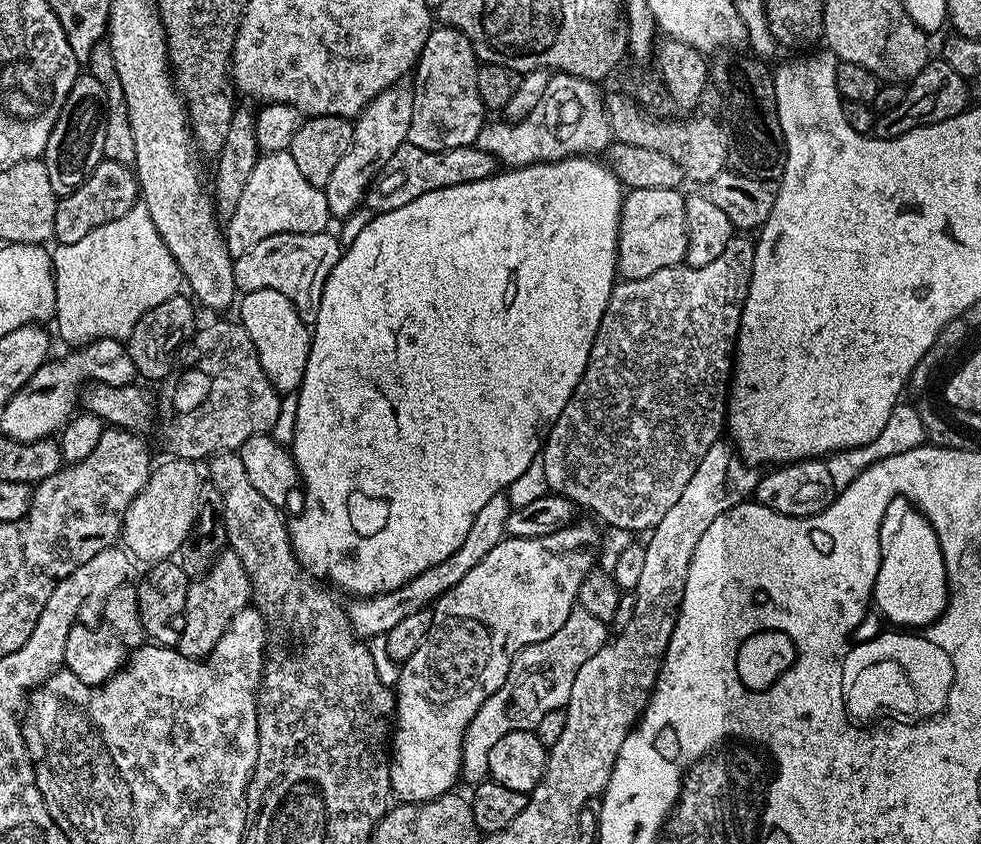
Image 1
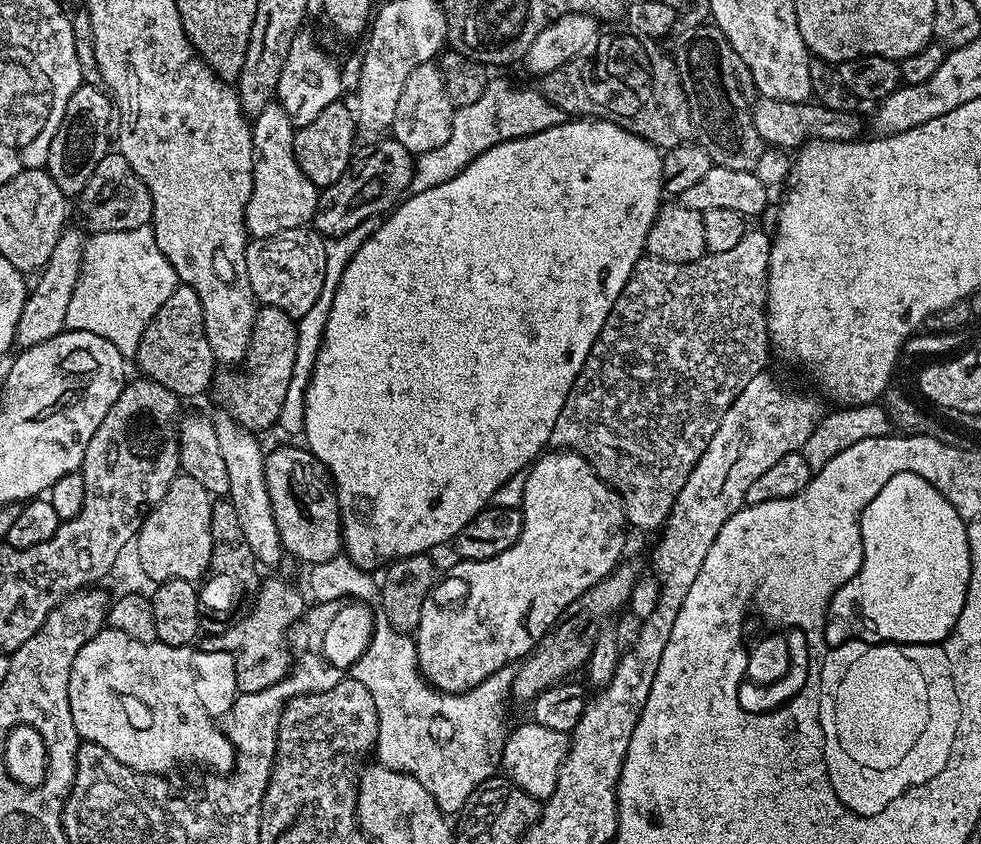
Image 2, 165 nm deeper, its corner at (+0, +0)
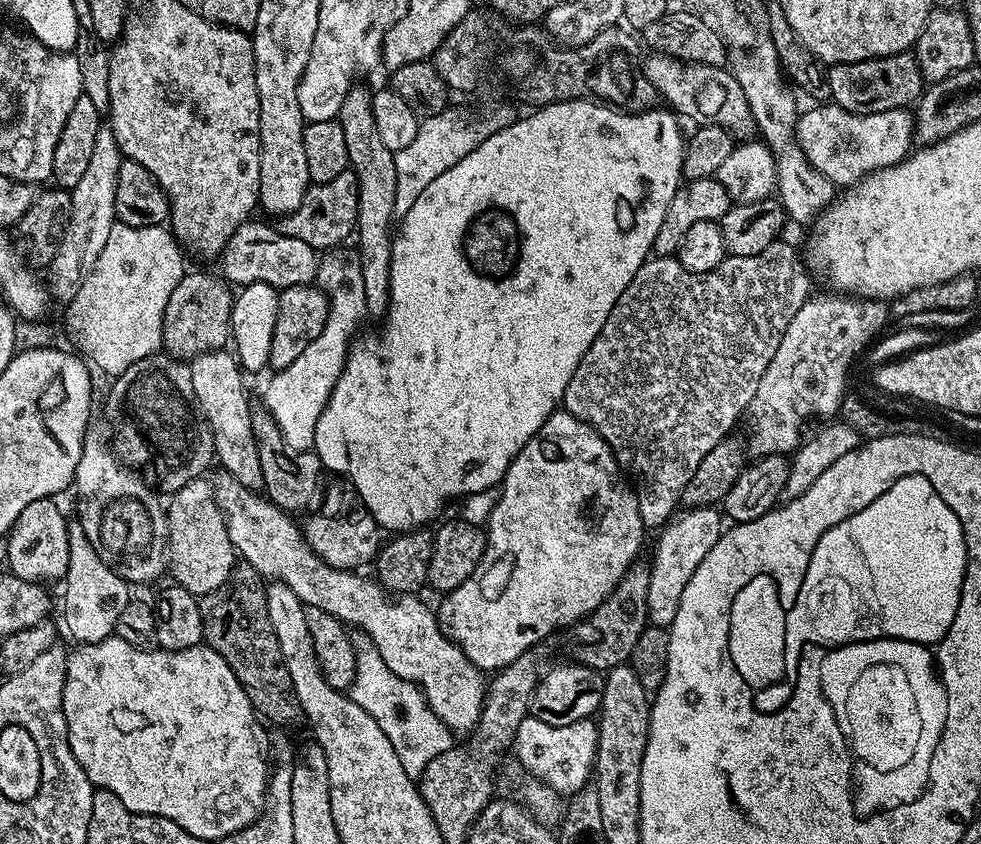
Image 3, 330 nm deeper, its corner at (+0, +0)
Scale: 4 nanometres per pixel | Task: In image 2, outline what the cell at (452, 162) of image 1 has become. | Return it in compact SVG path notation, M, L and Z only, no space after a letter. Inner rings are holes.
M386 138L373 148L363 148L353 155L346 174L316 197L316 209L310 224L325 238L344 235L363 220L387 213L412 187L414 156L396 139Z

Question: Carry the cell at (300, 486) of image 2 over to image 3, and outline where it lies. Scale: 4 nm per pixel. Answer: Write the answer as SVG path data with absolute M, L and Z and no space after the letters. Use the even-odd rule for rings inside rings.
M341 484L334 485L325 494L320 512L314 513L308 521L303 521L302 531L310 550L314 550L314 554L318 554L322 562L335 568L360 570L363 569L360 568L363 564L371 565L375 561L376 554L382 547L382 539L380 540L382 529L376 519L364 509L348 512L352 508L352 500L354 504L354 492L351 487Z

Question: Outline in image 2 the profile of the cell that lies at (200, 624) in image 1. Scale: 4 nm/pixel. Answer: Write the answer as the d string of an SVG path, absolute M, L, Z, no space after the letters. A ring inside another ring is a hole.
M265 579L257 588L247 609L248 616L241 615L241 620L233 628L226 629L221 636L212 636L208 641L203 641L205 652L230 652L236 657L236 686L240 692L266 690L270 686L280 684L288 675L290 648L286 637L290 630L300 623L306 611L305 593L301 592L284 580Z

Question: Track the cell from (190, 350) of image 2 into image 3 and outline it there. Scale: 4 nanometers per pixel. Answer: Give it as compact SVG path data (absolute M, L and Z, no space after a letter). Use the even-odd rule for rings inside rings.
M185 271L182 282L170 294L170 302L166 302L166 314L162 318L163 351L177 360L191 362L207 352L227 349L232 335L233 299L233 289L223 275Z

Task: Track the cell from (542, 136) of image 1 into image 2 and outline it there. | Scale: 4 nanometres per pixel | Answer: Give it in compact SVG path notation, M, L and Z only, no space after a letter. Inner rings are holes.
M489 86L478 102L459 109L453 115L450 138L429 152L419 153L415 157L412 170L413 193L430 190L450 178L454 178L469 162L477 160L482 153L498 146L504 140L526 138L542 130L550 130L564 123L565 112L554 102L550 102L535 87L532 88L495 88Z

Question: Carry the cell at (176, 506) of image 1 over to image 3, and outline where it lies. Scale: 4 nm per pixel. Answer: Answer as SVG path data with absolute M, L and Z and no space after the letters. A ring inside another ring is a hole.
M207 479L186 482L167 501L168 555L167 567L179 587L185 588L197 598L210 594L224 586L230 578L232 567L238 562L238 553L226 534L226 522L218 502L214 502L214 490Z

